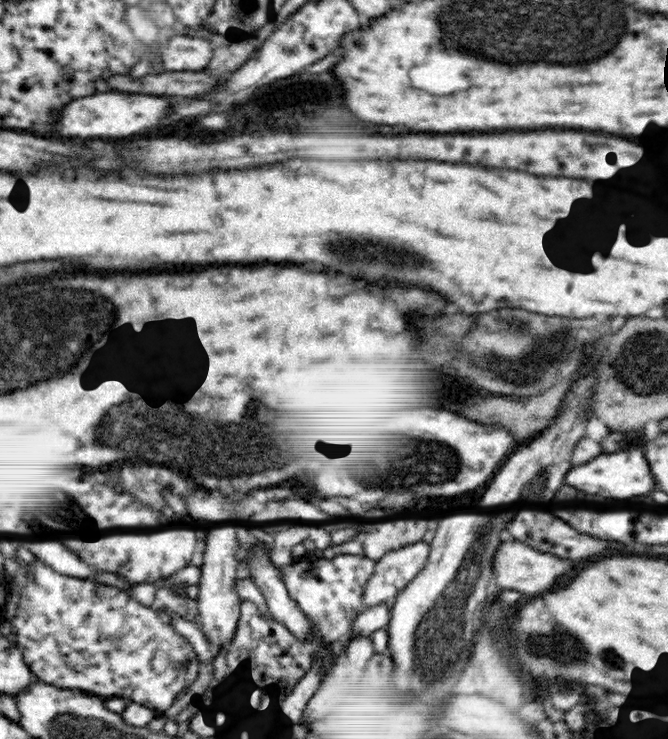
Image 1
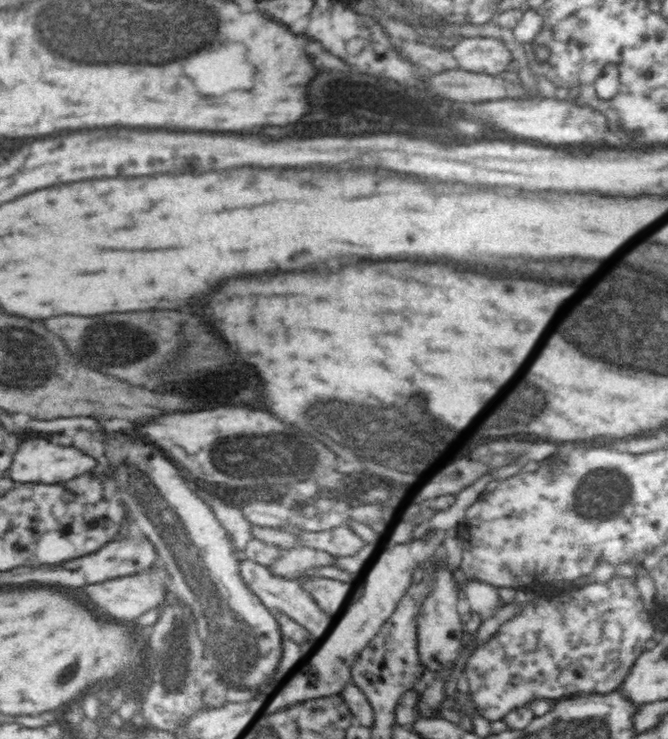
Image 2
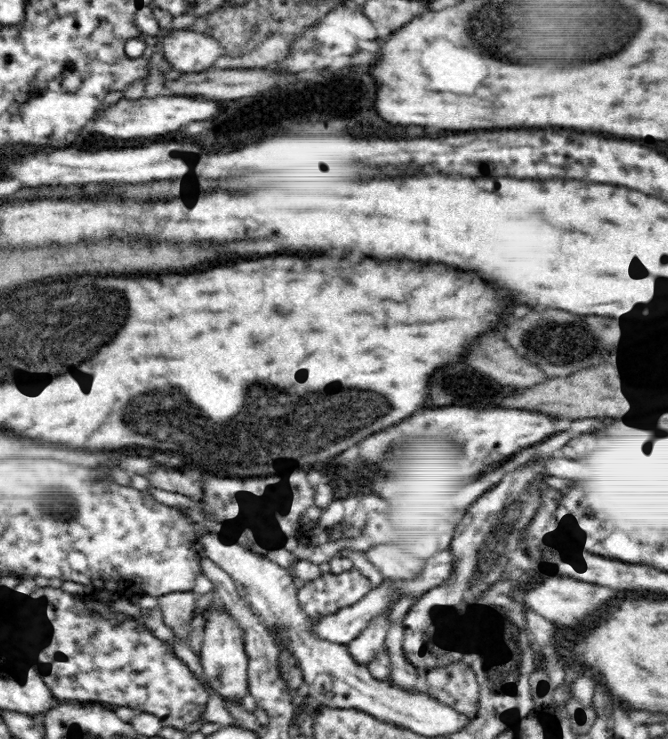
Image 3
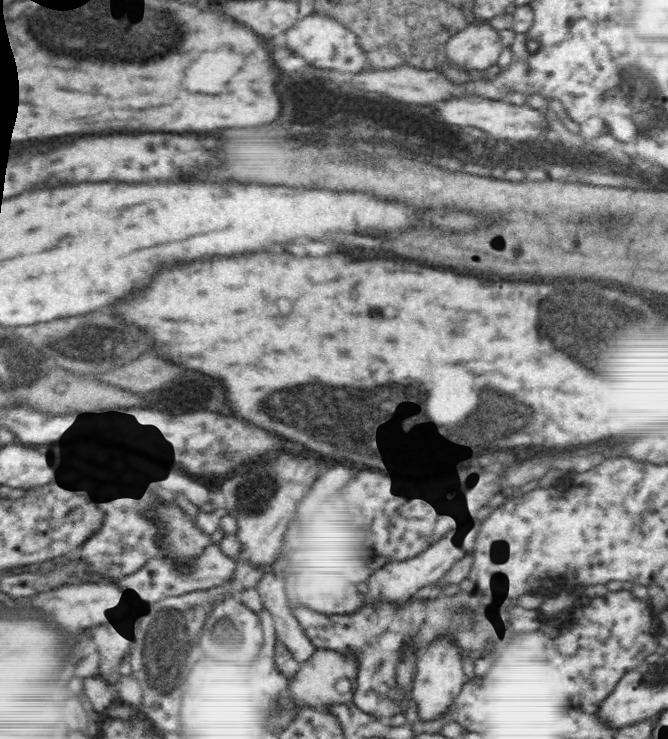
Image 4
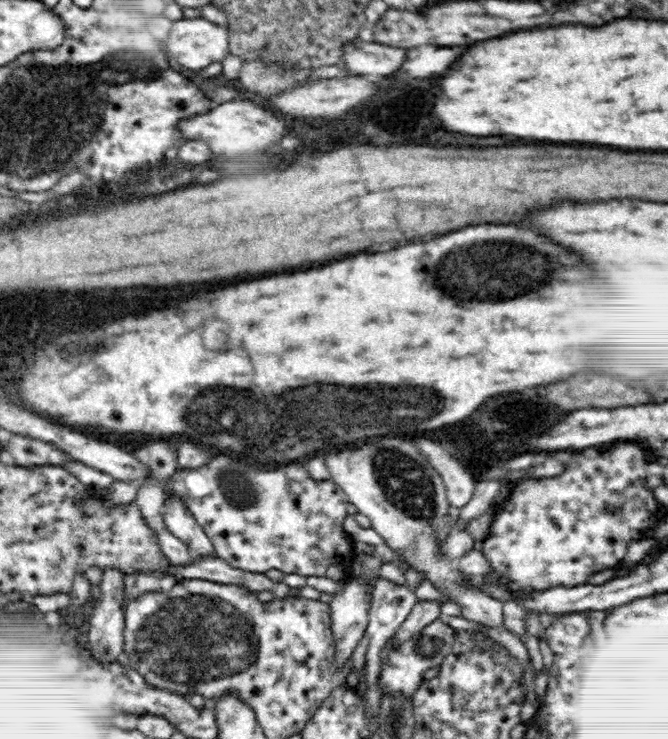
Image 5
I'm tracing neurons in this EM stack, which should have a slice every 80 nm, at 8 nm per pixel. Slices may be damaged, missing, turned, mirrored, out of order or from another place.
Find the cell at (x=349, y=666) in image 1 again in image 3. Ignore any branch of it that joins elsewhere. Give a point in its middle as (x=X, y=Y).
(x=364, y=649)

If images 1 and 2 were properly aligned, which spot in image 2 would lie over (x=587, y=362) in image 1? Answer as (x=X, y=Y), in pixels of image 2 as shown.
(x=84, y=354)

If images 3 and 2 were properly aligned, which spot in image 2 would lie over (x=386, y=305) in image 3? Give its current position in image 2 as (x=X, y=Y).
(x=287, y=310)

